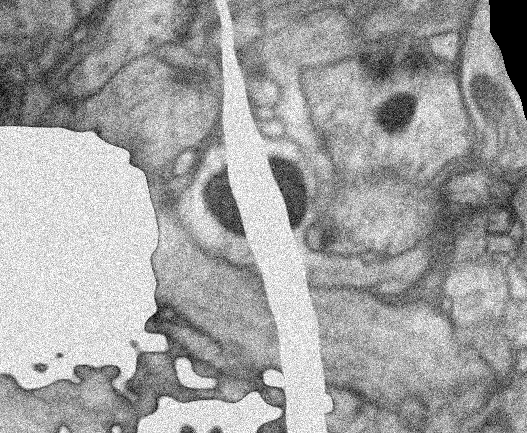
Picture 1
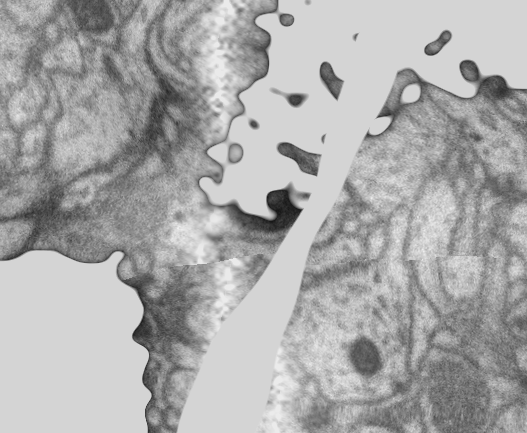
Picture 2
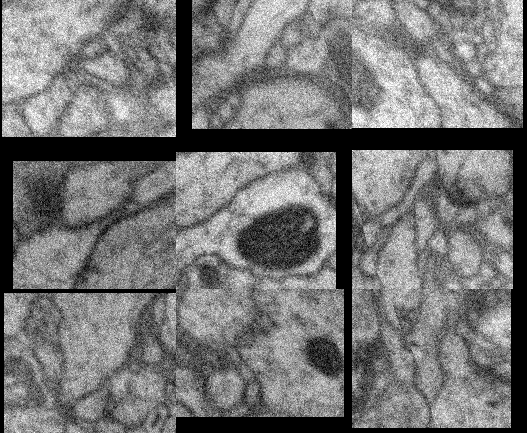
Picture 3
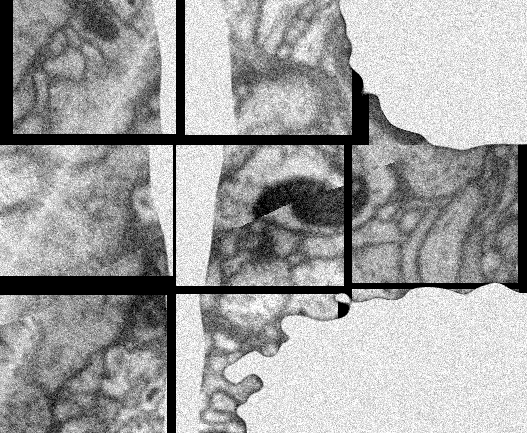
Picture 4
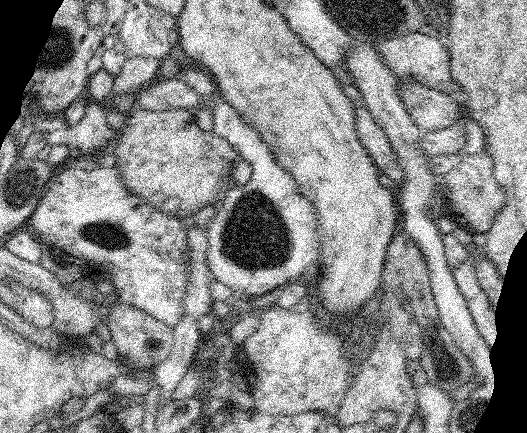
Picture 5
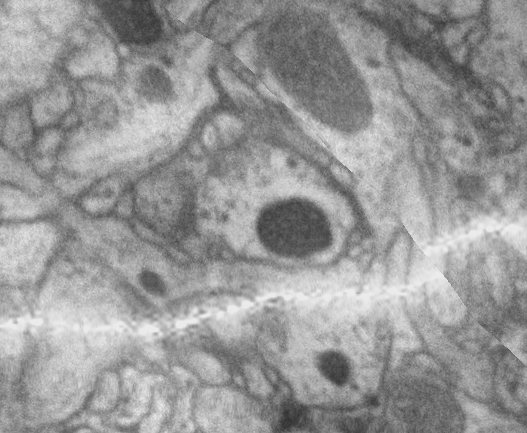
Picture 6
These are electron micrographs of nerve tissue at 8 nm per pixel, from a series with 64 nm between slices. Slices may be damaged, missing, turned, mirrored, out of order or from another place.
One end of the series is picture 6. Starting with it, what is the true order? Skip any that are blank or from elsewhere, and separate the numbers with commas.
6, 2, 4, 3, 1, 5

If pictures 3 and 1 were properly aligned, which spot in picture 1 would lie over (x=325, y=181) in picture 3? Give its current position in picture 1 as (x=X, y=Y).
(x=179, y=183)

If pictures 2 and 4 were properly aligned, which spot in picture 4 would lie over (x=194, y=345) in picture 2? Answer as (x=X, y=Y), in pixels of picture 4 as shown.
(x=229, y=328)

